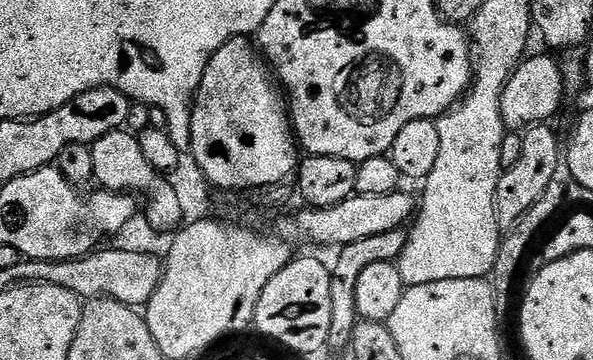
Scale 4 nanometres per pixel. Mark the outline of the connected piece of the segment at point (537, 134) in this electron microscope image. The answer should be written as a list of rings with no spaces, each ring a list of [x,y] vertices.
[[[537,123],[535,127],[527,128],[521,134],[522,153],[518,161],[501,170],[498,189],[494,193],[494,209],[501,232],[510,232],[530,207],[539,201],[546,187],[558,179],[556,170],[562,167],[562,143],[560,147],[559,137],[550,128],[548,123]]]

